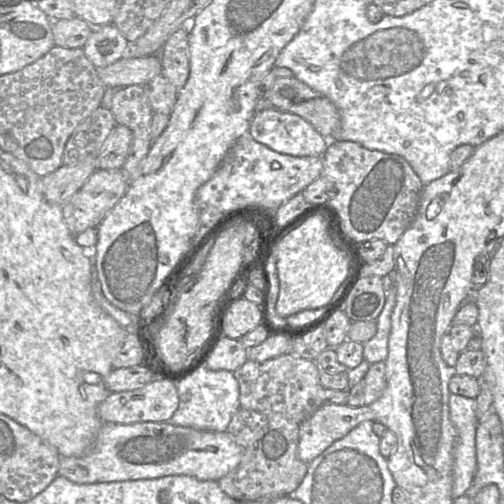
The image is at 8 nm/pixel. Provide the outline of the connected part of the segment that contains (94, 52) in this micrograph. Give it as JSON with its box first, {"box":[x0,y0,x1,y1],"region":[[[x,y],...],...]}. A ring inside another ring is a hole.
{"box":[83,24,128,67],"region":[[[114,24],[94,27],[83,46],[87,59],[96,67],[109,66],[124,55],[128,41]]]}

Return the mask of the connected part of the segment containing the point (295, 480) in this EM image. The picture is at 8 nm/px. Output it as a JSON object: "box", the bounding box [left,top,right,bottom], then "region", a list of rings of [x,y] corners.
{"box":[218,408,308,501],"region":[[[240,408],[232,417],[227,432],[243,448],[243,456],[235,469],[218,480],[220,488],[238,501],[290,495],[301,484],[308,469],[308,464],[298,457],[299,426],[281,413]]]}

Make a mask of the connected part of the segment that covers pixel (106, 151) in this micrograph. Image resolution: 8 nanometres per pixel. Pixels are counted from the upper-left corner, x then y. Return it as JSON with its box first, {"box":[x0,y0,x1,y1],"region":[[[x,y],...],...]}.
{"box":[97,124,131,169],"region":[[[116,124],[100,149],[97,169],[121,169],[129,153],[131,142],[131,130]]]}

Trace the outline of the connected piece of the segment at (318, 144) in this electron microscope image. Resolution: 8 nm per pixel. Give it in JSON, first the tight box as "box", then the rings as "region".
{"box":[248,107,330,157],"region":[[[275,107],[255,112],[250,122],[248,134],[257,142],[278,153],[298,157],[322,156],[330,141],[329,138],[322,136],[302,117],[281,111]]]}

